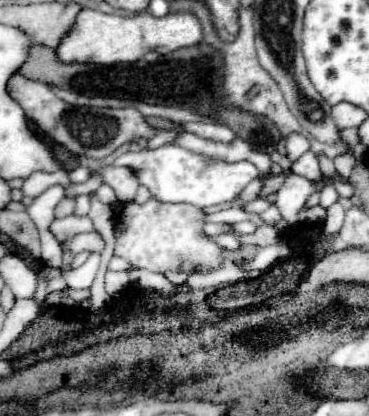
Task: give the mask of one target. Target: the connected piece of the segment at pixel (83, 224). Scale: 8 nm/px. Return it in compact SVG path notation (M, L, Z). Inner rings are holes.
M67 216L67 218L55 218L49 226L51 234L57 238L57 242L65 244L69 238L73 238L75 234L81 232L91 232L93 230L93 222L89 218L77 218L77 216Z

